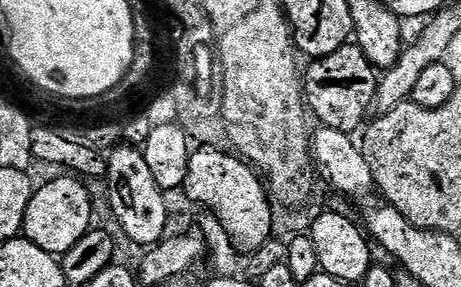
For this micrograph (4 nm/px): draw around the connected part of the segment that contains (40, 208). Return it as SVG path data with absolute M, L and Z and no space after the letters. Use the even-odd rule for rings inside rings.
M61 177L53 179L36 188L31 197L31 205L27 205L24 238L39 245L48 255L62 257L87 234L94 226L92 211L92 194L86 184L77 177Z

